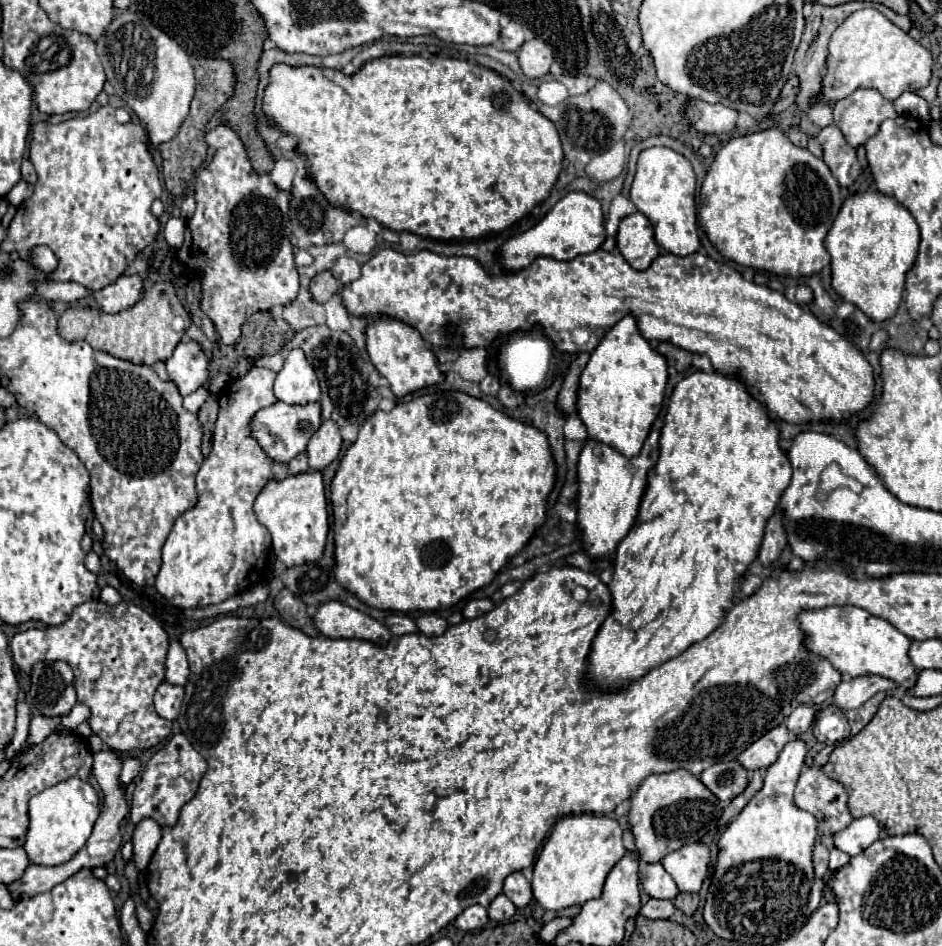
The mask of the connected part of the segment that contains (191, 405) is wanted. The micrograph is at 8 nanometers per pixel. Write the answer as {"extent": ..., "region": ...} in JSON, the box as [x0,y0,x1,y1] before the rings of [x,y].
{"extent":[184,387,208,413],"region":[[[200,387],[198,391],[194,391],[194,393],[190,393],[190,395],[184,397],[184,409],[190,411],[190,413],[198,413],[200,407],[204,405],[206,397],[208,397],[208,391],[204,387]]]}

